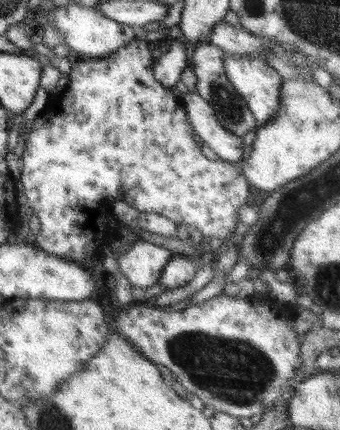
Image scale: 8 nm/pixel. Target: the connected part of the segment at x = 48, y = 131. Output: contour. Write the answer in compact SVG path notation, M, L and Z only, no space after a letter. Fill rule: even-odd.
M134 37L130 45L110 53L110 55L102 58L92 58L90 61L79 62L68 75L68 83L65 83L63 90L56 93L49 100L44 110L40 112L36 119L29 127L28 137L25 139L24 153L22 153L22 163L24 167L21 169L19 181L21 181L21 195L27 198L27 203L31 207L32 212L36 212L40 220L41 230L34 239L34 245L42 248L52 255L80 263L82 267L92 270L94 265L101 261L100 255L103 247L115 238L115 233L111 232L109 215L112 215L112 206L110 203L116 201L124 201L126 205L130 205L132 209L146 213L151 216L154 213L163 215L166 219L172 220L177 225L190 225L196 227L203 236L216 237L220 241L227 242L227 239L234 235L236 227L240 225L240 216L238 211L242 209L242 205L248 205L250 199L250 182L242 173L242 169L238 167L236 162L228 162L222 159L210 161L201 151L201 146L194 140L193 128L187 119L184 103L181 96L171 87L163 87L154 77L154 58L152 55L152 47L149 41L144 41L140 37Z

